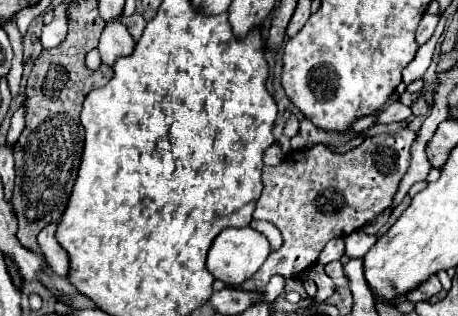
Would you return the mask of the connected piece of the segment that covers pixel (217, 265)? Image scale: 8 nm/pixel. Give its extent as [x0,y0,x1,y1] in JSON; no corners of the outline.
[207,226,271,284]

